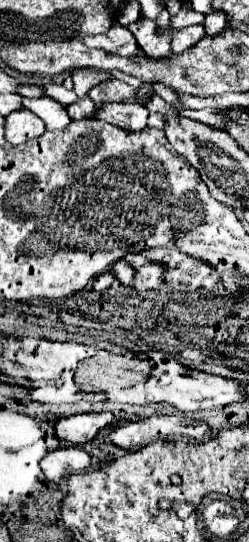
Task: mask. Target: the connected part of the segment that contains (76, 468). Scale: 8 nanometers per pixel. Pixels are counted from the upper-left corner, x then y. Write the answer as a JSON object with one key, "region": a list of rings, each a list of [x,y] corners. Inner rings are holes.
{"region":[[[60,446],[40,462],[46,478],[52,482],[60,482],[70,474],[80,474],[90,468],[90,464],[90,454],[78,446]]]}

